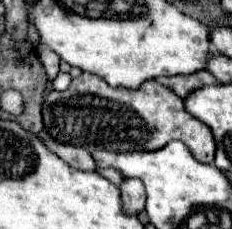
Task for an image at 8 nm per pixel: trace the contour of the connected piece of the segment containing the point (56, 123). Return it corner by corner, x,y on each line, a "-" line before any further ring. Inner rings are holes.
82,73
80,77
72,79
70,87
66,91
50,91
44,97
42,103
42,117
44,117
44,129
48,135
60,143
82,147
88,153
108,149
108,151
154,151
164,147
168,141
180,139
186,147
190,147
190,153
200,163
212,163
214,161
214,137
210,129
186,113
184,103
178,95
174,95
168,87
158,85
154,81
142,83
140,89
126,89
126,87
110,87
104,79
100,79
94,73

